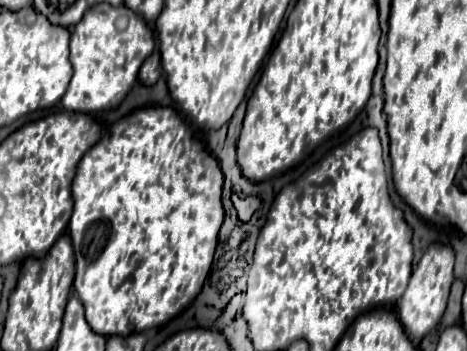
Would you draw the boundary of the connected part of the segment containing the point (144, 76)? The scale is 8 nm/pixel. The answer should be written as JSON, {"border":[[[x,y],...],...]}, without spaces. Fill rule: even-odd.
{"border":[[[155,51],[155,53],[143,63],[143,67],[141,67],[141,71],[139,71],[139,79],[141,79],[143,85],[151,87],[151,85],[155,85],[155,83],[159,81],[159,77],[161,77],[161,55],[159,55],[159,51]]]}

